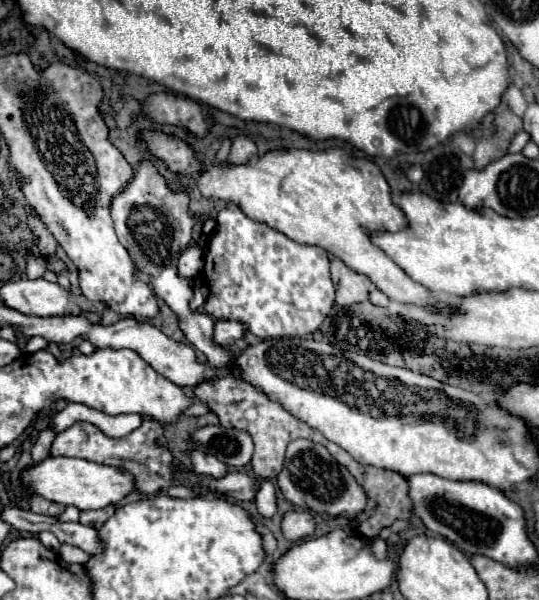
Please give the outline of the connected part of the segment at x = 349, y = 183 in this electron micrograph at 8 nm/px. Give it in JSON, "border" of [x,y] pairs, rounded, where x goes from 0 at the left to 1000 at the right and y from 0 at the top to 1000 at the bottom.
{"border":[[[269,218],[265,232],[276,238],[276,252],[302,265],[317,285],[369,288],[365,312],[377,328],[429,335],[466,365],[495,372],[536,398],[607,415],[651,452],[681,458],[725,502],[770,508],[814,525],[844,518],[840,508],[814,498],[792,478],[770,472],[725,428],[714,425],[714,418],[688,405],[688,392],[696,388],[737,388],[759,375],[751,355],[729,338],[722,305],[692,268],[659,265],[633,245],[603,252],[536,248],[492,255],[469,275],[391,275],[384,282],[365,268],[354,245],[328,228]]]}

